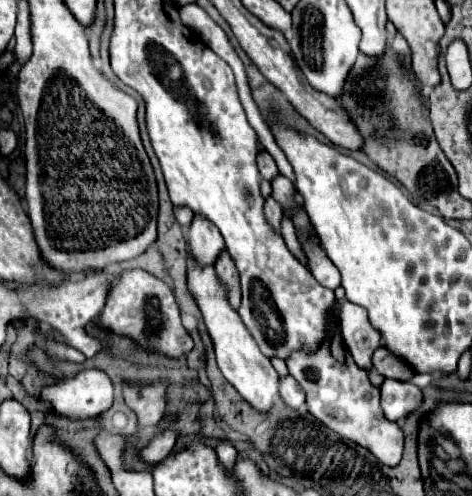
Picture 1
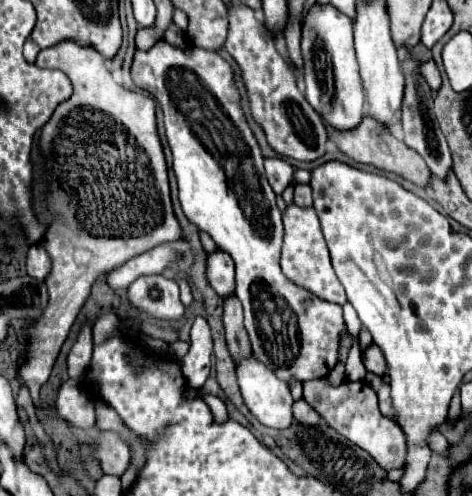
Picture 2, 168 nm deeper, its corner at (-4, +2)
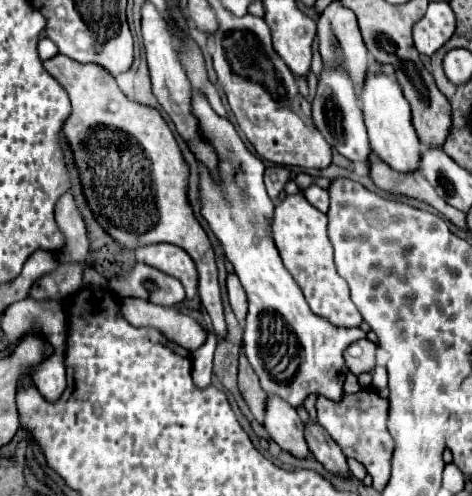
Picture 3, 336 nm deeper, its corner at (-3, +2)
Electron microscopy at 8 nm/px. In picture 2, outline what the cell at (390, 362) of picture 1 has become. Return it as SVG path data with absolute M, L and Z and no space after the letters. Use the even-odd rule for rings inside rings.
M375 343L367 351L363 351L363 365L365 365L367 371L371 371L375 375L385 375L387 361L385 361L381 349Z

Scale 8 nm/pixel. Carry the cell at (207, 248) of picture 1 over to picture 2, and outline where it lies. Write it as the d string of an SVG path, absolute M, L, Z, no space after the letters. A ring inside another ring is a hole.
M221 249L207 253L207 281L221 297L235 289L235 265L229 253Z

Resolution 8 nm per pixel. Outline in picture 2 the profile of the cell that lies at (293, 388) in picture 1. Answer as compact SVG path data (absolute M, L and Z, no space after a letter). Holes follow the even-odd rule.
M299 399L299 401L293 403L293 417L299 423L305 423L305 425L317 425L321 421L317 411L305 399Z

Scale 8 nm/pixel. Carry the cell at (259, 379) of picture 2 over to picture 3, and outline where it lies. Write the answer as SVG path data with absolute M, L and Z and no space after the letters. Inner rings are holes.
M268 397L264 427L272 441L280 445L280 449L288 451L298 459L310 457L310 449L304 439L304 423L300 421L296 409L290 409L286 401L278 401L276 397Z

